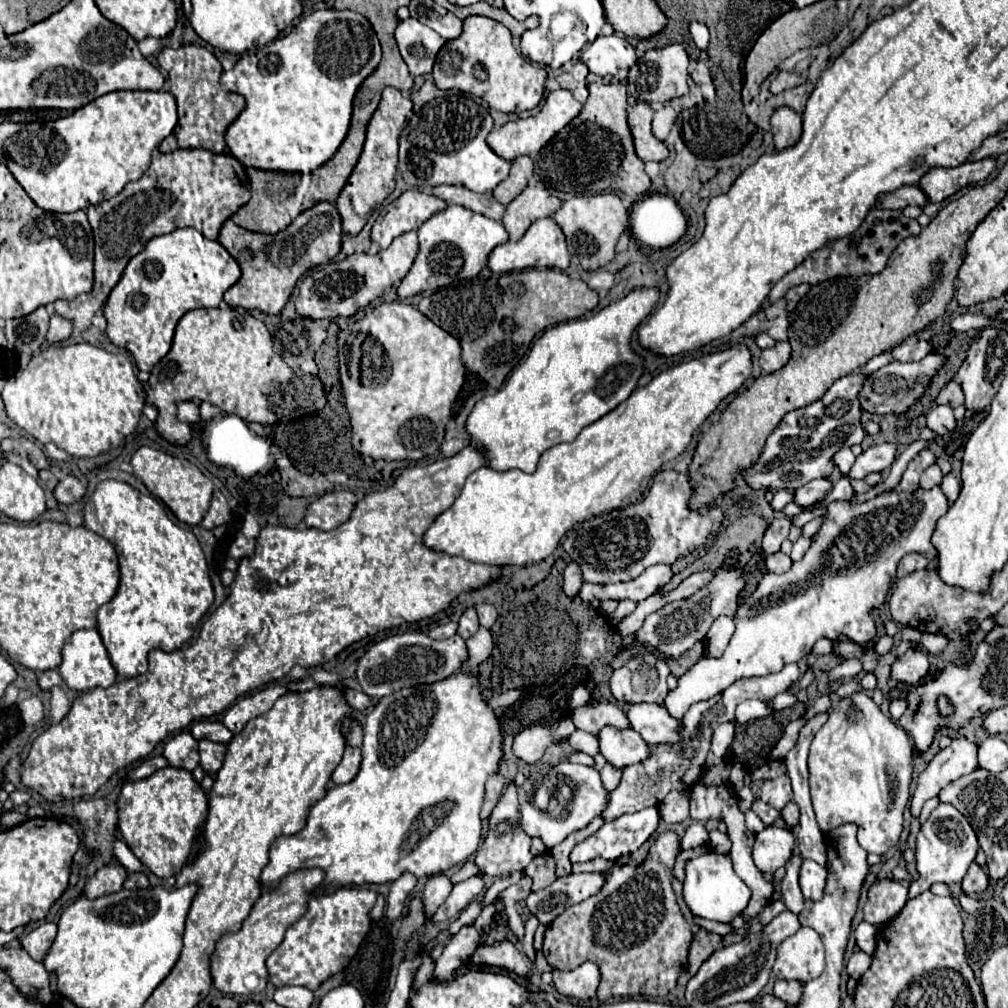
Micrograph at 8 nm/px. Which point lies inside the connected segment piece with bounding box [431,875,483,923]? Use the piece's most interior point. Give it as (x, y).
(463, 893)

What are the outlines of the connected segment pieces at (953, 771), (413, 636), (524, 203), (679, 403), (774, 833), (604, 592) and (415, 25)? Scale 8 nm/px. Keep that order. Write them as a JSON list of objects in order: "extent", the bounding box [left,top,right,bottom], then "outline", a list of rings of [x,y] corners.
[{"extent":[911,737,977,817],"outline":[[[965,737],[953,739],[951,745],[939,751],[931,759],[927,769],[919,775],[917,789],[911,797],[911,815],[919,817],[921,807],[927,799],[937,797],[947,783],[975,771],[977,767],[977,745]]]},{"extent":[357,633,467,699],"outline":[[[399,633],[371,645],[357,665],[357,683],[373,699],[381,699],[403,687],[441,681],[461,669],[467,659],[467,645],[459,635],[435,641],[425,633]]]},{"extent":[503,187,561,241],"outline":[[[525,187],[505,209],[503,225],[509,233],[509,241],[519,241],[535,219],[551,217],[561,207],[557,196],[541,187]]]},{"extent":[425,343,751,565],"outline":[[[745,343],[705,355],[701,359],[679,363],[661,371],[645,387],[637,387],[629,399],[619,403],[595,423],[587,425],[575,437],[575,441],[549,447],[541,455],[533,473],[523,473],[521,469],[495,471],[489,465],[473,471],[467,477],[457,501],[445,513],[441,513],[425,533],[425,545],[473,563],[487,565],[523,565],[543,561],[555,551],[559,541],[573,525],[639,501],[649,485],[649,479],[659,471],[659,467],[685,451],[693,431],[729,393],[735,393],[751,377],[751,369],[751,351]]]},{"extent":[753,827,795,873],"outline":[[[765,827],[761,833],[755,835],[753,861],[761,873],[775,873],[791,859],[793,847],[795,837],[789,829]]]},{"extent":[579,565,673,601],"outline":[[[653,565],[645,569],[637,579],[627,581],[627,583],[609,583],[609,585],[593,585],[593,583],[583,583],[579,597],[583,601],[605,601],[605,599],[631,599],[631,601],[643,601],[645,597],[653,595],[657,589],[665,587],[673,577],[673,571],[669,565]]]},{"extent":[395,17,445,77],"outline":[[[413,17],[399,21],[395,29],[395,39],[413,77],[431,73],[435,57],[445,45],[445,39],[439,33]]]}]

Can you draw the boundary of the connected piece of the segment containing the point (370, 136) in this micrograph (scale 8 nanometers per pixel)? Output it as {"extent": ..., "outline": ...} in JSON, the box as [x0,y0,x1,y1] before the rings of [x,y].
{"extent":[335,87,414,235],"outline":[[[385,87],[381,103],[373,113],[371,121],[367,123],[367,139],[365,139],[363,153],[335,203],[341,213],[343,233],[357,235],[365,227],[371,211],[379,207],[385,201],[385,197],[393,193],[398,164],[399,133],[407,124],[407,115],[414,115],[412,101],[405,99],[401,91],[393,87]]]}

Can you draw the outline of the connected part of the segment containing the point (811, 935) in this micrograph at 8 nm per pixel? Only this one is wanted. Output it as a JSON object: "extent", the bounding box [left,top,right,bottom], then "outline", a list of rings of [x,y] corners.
{"extent":[773,927,825,983],"outline":[[[801,927],[795,935],[787,937],[779,949],[773,965],[777,979],[795,979],[799,983],[819,977],[825,969],[825,951],[821,937],[815,929]]]}

